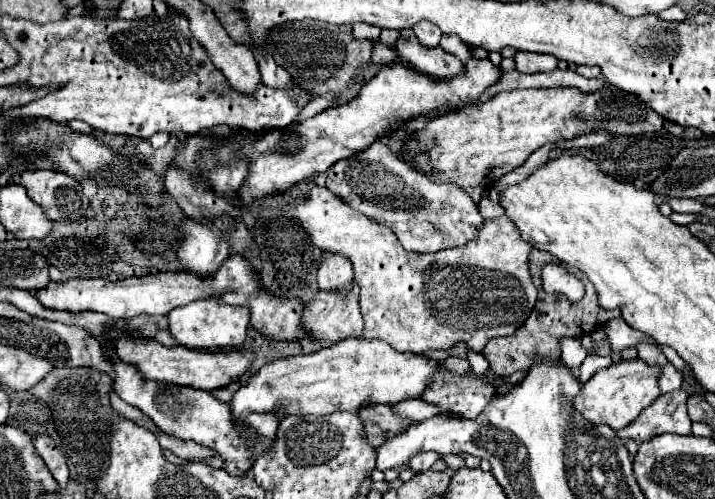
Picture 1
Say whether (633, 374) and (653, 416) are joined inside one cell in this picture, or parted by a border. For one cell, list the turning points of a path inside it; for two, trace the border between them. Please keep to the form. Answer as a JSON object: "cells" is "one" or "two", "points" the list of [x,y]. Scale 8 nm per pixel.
{"cells":"two","points":[[617,431],[634,422],[637,416],[645,408],[652,406],[662,393]]}

